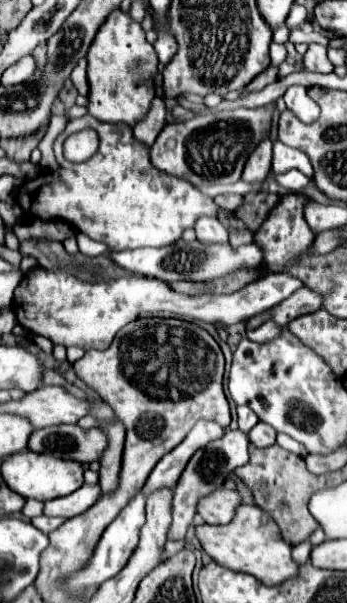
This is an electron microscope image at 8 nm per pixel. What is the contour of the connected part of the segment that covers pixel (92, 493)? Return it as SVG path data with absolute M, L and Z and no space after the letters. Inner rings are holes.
M83 484L79 490L75 490L73 494L65 496L65 498L55 498L55 500L45 502L43 514L45 514L45 516L73 518L73 516L85 512L85 508L93 506L99 496L101 496L101 488L99 488L99 486Z

